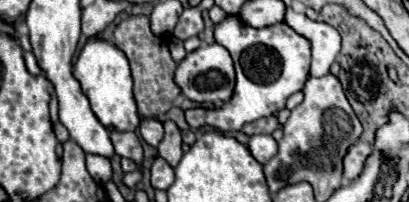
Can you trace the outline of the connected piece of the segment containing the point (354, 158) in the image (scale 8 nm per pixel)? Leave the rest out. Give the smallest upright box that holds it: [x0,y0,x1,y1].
[342,143,372,181]

